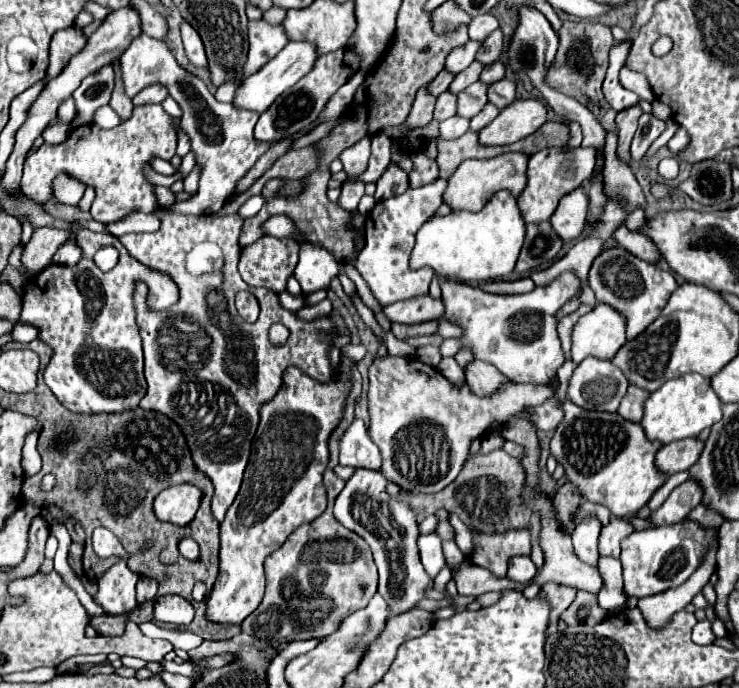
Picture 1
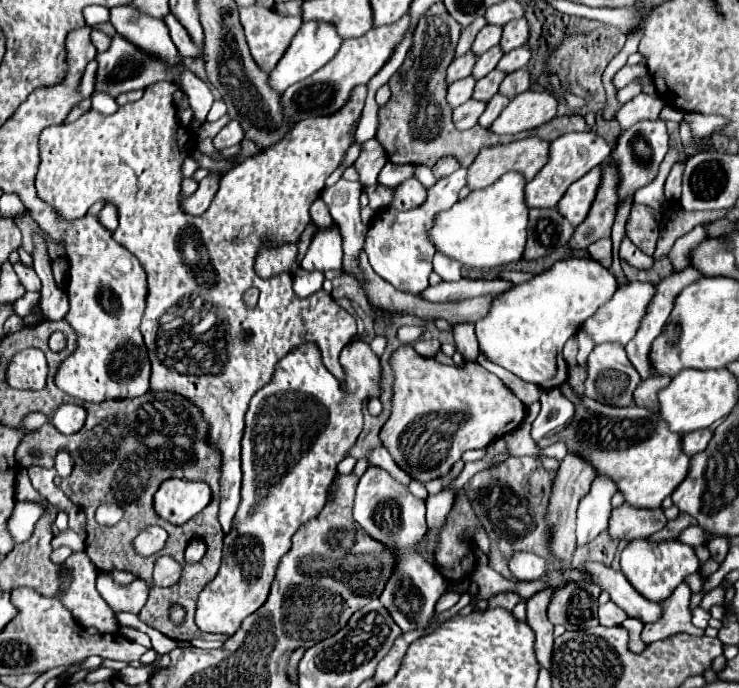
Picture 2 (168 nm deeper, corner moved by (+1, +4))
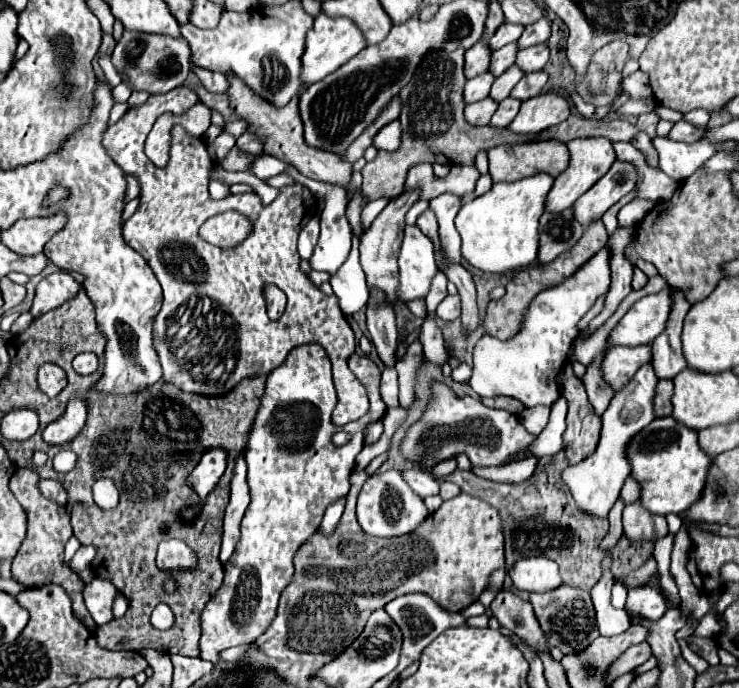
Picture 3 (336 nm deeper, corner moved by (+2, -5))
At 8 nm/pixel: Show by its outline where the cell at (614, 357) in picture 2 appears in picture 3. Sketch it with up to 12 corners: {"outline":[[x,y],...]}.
{"outline":[[611,347],[603,379],[617,393],[651,359],[651,347]]}

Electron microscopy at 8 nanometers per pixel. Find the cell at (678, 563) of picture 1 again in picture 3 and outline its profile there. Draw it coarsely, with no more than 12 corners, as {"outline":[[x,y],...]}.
{"outline":[[657,585],[629,589],[625,609],[659,619],[669,603]]}

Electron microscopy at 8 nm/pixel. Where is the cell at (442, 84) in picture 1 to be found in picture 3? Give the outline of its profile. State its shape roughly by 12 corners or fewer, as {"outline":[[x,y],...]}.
{"outline":[[475,43],[465,53],[465,77],[489,67],[487,43]]}

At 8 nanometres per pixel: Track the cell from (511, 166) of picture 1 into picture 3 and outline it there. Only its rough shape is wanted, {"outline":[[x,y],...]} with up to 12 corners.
{"outline":[[561,141],[487,151],[493,183],[535,173],[557,177],[569,161]]}

